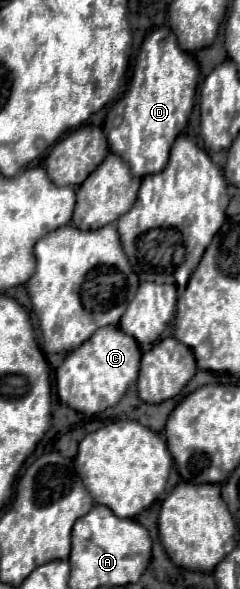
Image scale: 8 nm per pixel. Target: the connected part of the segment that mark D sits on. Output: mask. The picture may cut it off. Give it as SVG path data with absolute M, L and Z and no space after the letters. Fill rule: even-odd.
M160 26L146 34L136 56L128 90L114 103L104 122L110 150L124 158L134 176L142 178L146 174L156 174L166 166L170 146L184 130L192 112L196 84L198 62L190 52L178 46L172 30Z

